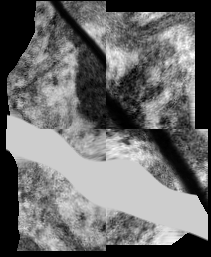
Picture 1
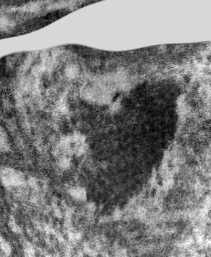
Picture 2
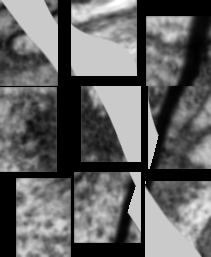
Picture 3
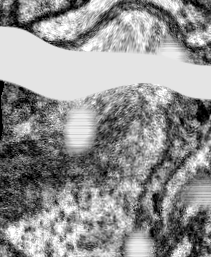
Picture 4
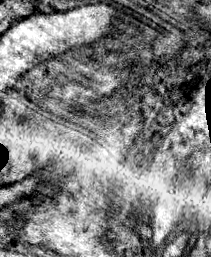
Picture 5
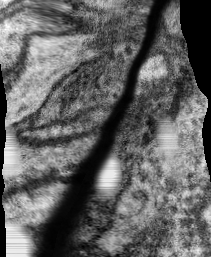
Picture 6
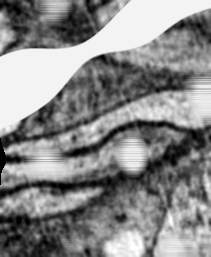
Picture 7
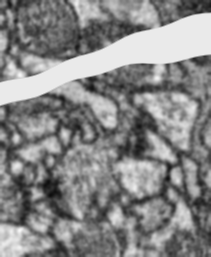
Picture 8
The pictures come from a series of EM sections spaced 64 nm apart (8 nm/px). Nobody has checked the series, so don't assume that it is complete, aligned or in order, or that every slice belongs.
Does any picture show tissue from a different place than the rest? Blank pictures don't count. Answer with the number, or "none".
8

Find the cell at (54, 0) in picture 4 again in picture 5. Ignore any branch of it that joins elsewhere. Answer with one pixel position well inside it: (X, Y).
(1, 16)

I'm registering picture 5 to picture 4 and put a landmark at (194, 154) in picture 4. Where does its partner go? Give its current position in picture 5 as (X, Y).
(175, 127)

